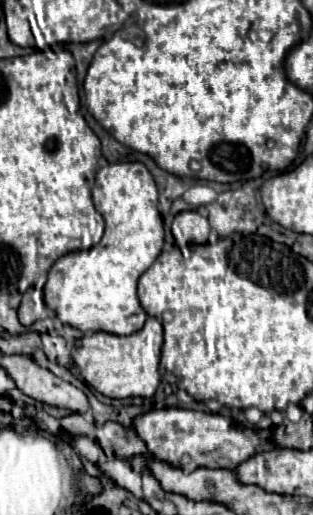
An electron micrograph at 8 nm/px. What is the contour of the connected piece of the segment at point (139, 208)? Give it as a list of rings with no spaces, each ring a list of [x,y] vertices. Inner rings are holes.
[[[140,162],[110,164],[98,170],[92,200],[106,222],[102,240],[86,252],[62,256],[50,268],[44,302],[64,324],[82,332],[134,334],[146,322],[146,312],[136,296],[136,282],[154,264],[164,246],[156,182]]]

